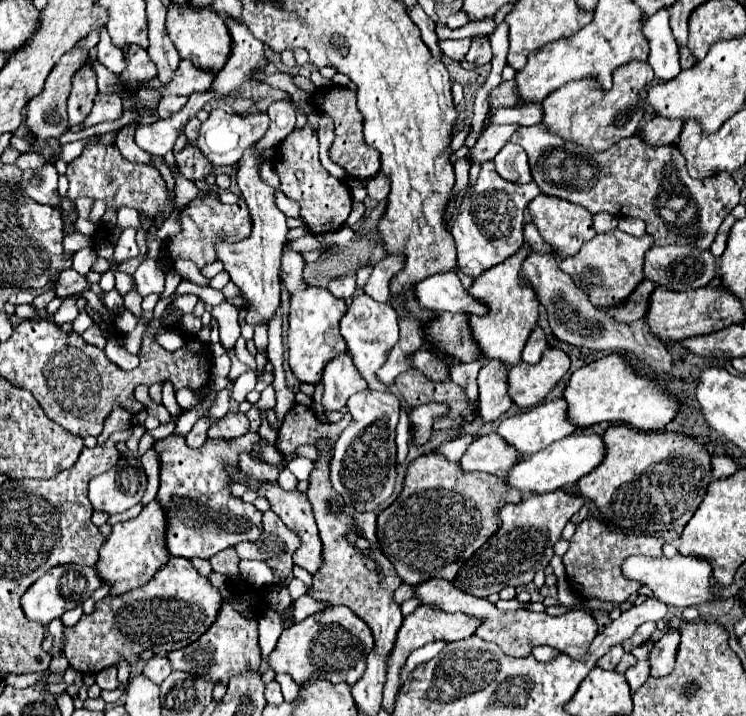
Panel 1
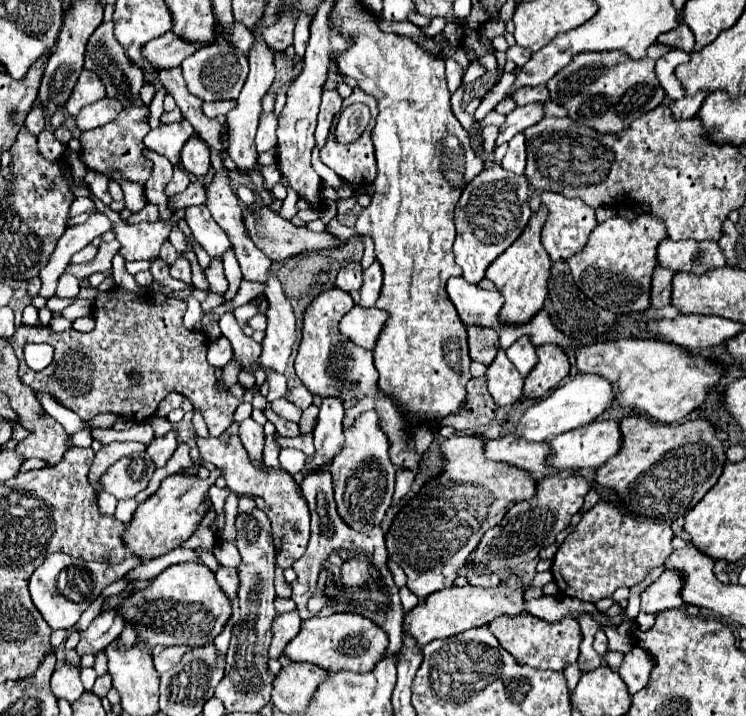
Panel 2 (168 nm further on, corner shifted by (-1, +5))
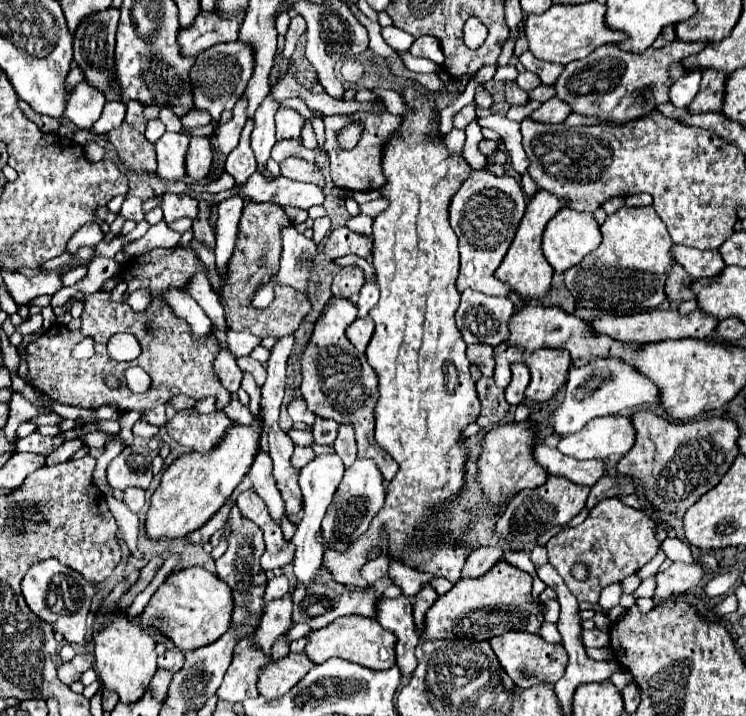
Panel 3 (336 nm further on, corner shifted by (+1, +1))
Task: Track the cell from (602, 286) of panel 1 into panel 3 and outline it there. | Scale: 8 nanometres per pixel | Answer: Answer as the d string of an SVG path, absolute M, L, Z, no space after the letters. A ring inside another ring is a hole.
M621 207L601 225L603 241L579 265L565 271L565 285L575 301L585 309L595 309L607 315L627 315L637 311L657 309L665 301L665 279L673 257L669 253L673 241L665 223L653 207Z

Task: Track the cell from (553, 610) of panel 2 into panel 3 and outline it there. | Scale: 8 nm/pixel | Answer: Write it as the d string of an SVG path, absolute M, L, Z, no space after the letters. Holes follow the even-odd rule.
M543 621L539 635L541 635L545 641L549 641L549 643L561 643L561 635L559 635L559 631L557 631L557 625L555 625L555 623Z

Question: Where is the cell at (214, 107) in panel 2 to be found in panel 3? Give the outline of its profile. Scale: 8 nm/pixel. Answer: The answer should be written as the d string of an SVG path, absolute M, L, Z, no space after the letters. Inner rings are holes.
M193 109L193 111L189 111L189 113L181 119L181 123L183 123L183 127L201 127L201 125L213 123L213 117L211 117L207 111Z

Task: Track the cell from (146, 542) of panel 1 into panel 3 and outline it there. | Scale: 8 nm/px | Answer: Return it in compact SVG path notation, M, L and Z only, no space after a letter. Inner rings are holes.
M237 425L233 431L229 431L229 435L225 435L221 447L217 447L213 455L185 453L171 467L167 467L159 487L151 497L151 507L145 521L147 537L153 541L177 539L203 527L245 477L245 471L249 469L249 463L253 463L253 455L259 447L259 435L261 427Z

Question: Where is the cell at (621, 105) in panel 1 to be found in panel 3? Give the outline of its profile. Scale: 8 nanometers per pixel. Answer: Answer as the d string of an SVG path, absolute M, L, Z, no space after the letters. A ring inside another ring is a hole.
M675 41L661 49L649 47L647 51L637 55L621 51L617 45L601 45L591 55L567 63L555 83L555 91L557 97L573 109L573 113L627 123L647 115L649 111L655 111L661 103L669 101L669 65L673 61L681 61L693 53L699 53L703 47L705 43Z

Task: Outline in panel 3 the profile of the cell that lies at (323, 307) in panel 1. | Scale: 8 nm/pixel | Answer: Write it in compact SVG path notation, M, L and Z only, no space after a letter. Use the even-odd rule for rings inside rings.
M331 297L325 309L321 311L311 339L305 347L301 359L301 393L307 401L307 407L321 417L335 419L339 423L353 423L355 439L357 439L357 457L371 457L375 459L377 467L383 473L385 483L389 483L397 475L395 459L375 441L375 419L373 407L377 401L377 375L367 363L367 357L359 353L349 339L345 337L345 329L349 323L357 319L357 307L349 299Z

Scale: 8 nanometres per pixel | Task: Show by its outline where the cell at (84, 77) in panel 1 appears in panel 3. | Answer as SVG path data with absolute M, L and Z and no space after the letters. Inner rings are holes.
M81 81L69 95L65 117L81 129L91 129L93 123L99 119L103 105L105 105L105 97L101 95L101 91Z

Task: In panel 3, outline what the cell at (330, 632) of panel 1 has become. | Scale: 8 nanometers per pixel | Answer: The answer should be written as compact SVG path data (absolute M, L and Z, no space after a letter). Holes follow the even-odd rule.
M339 617L333 623L329 623L323 629L309 631L305 635L307 645L305 645L305 655L313 663L325 663L331 657L339 657L369 669L389 669L395 665L395 651L393 651L393 633L385 631L375 619L365 619L365 617Z

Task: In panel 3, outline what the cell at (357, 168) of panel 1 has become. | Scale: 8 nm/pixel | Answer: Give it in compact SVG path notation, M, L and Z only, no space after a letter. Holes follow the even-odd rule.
M357 111L353 115L325 115L323 121L325 121L325 151L329 153L329 163L331 163L329 171L331 171L333 183L343 187L343 189L349 189L349 191L379 189L385 183L385 177L381 173L381 149L383 149L383 143L387 141L387 137L401 123L401 117L395 117L389 111L381 111L381 113ZM357 119L365 125L361 141L351 151L337 151L337 141L335 141L337 127L343 127L343 125L347 125L351 121L357 121Z

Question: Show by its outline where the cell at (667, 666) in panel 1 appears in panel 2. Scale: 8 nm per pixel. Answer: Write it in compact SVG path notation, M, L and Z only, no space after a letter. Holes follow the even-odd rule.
M633 647L633 651L625 653L623 663L619 667L619 675L625 679L627 691L631 695L635 695L637 691L641 691L647 685L651 669L653 669L651 657L641 647Z

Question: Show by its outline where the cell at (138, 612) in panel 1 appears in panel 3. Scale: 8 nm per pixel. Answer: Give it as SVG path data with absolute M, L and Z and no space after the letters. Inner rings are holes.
M187 567L187 569L179 569L179 571L173 571L163 583L161 587L155 591L155 595L151 597L151 601L147 603L145 611L141 613L139 617L139 625L141 627L153 627L155 631L159 631L163 637L167 637L169 641L173 641L173 645L179 649L179 651L193 651L197 647L203 647L203 645L209 645L213 641L217 641L231 625L231 615L233 611L233 597L231 597L231 591L229 591L229 585L223 583L217 575L209 573L207 569L201 569L201 567Z

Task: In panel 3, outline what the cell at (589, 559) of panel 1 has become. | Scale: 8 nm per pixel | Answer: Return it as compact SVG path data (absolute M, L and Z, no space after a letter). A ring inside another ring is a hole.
M601 499L581 525L557 533L547 543L549 563L563 577L577 601L591 605L599 601L599 595L607 585L621 583L627 575L637 573L659 551L661 541L655 535L655 521L647 513L623 505L619 499ZM575 565L587 567L587 579L579 581L573 577Z

